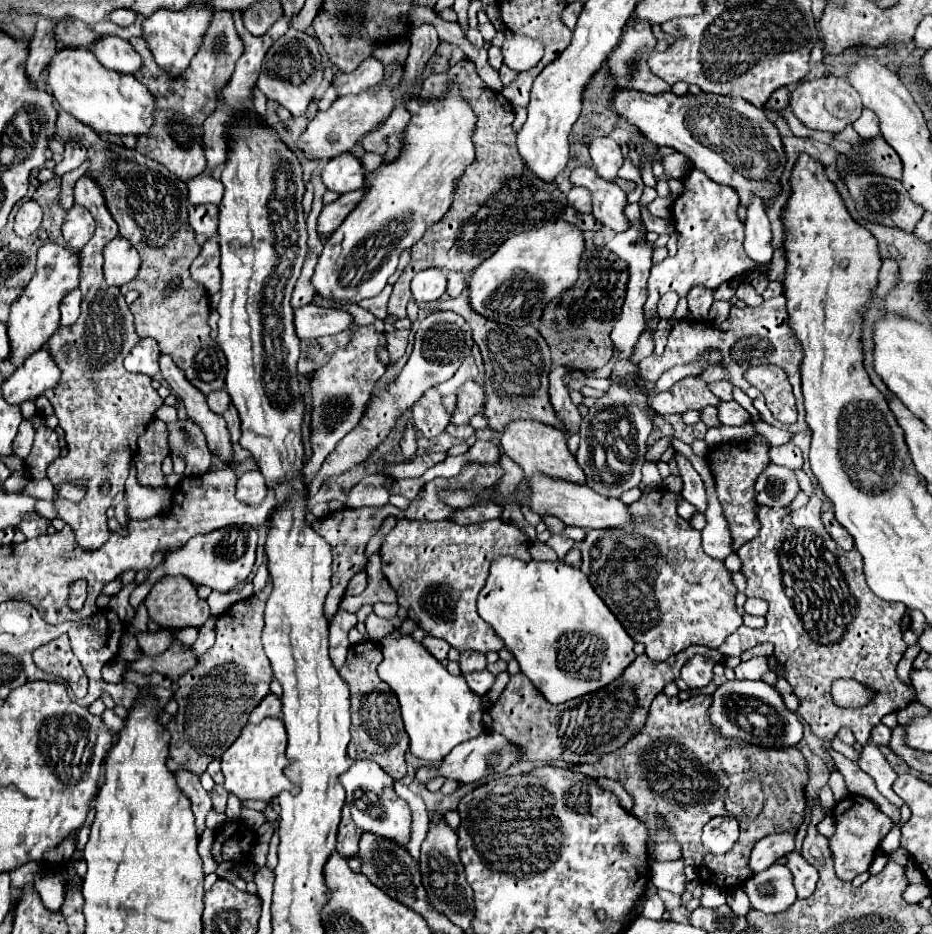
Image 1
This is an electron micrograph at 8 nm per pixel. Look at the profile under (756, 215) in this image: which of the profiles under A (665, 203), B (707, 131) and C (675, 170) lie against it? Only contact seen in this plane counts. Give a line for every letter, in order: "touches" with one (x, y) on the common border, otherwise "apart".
A: apart
B: touches (757, 197)
C: apart

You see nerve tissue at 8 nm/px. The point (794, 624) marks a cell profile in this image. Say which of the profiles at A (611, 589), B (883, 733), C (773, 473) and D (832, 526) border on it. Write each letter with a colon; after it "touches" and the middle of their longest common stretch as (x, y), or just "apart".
A: touches (730, 634)
B: touches (871, 730)
C: touches (772, 506)
D: touches (831, 536)

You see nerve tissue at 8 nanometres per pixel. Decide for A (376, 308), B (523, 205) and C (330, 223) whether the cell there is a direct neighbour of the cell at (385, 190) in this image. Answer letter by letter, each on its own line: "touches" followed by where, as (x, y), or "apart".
A: touches (373, 296)
B: touches (472, 144)
C: touches (350, 212)

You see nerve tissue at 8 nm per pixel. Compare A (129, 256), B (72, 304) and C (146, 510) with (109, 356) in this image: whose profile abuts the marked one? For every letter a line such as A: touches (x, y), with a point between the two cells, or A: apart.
A: touches (103, 262)
B: touches (79, 310)
C: touches (125, 482)

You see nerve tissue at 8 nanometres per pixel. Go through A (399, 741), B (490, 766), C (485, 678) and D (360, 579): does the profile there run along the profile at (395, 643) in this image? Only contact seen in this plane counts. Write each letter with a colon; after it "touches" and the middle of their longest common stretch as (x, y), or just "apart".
A: touches (394, 694)
B: touches (455, 746)
C: touches (469, 687)
D: apart

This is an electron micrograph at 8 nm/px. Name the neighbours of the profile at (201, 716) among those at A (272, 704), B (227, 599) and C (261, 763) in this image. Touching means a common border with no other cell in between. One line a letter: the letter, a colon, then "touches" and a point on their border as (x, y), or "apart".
A: touches (256, 707)
B: touches (236, 602)
C: touches (233, 740)

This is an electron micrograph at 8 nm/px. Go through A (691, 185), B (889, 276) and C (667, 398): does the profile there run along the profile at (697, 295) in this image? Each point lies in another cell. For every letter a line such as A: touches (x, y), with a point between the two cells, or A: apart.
A: touches (699, 285)
B: apart
C: apart

